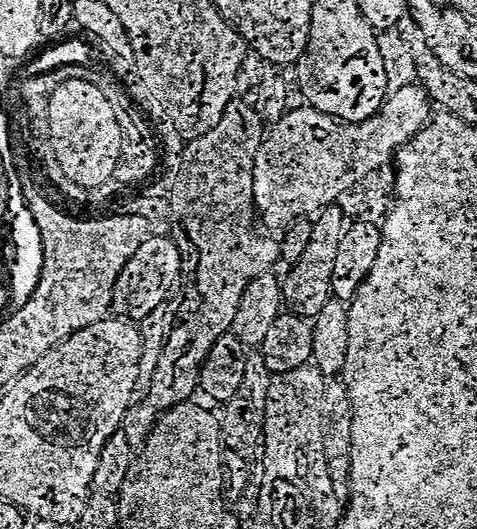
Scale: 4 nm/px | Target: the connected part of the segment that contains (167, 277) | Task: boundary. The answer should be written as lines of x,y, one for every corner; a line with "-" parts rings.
150,235
149,240
143,242
139,250
135,250
127,266
123,266
115,282
113,302
116,315
130,322
142,322
141,320
147,319
152,312
159,311
168,302
173,287
182,283
181,261
180,250
174,240
168,235

